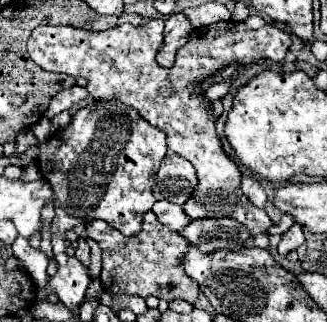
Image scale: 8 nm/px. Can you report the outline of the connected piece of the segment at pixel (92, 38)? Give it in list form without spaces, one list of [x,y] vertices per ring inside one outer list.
[[[161,17],[151,19],[141,27],[125,23],[101,33],[77,29],[71,25],[43,25],[31,33],[27,49],[31,59],[41,69],[53,73],[67,73],[73,77],[85,77],[87,91],[93,99],[117,99],[133,107],[149,125],[167,133],[169,149],[185,157],[195,167],[199,177],[199,187],[183,205],[185,213],[191,219],[231,217],[239,221],[253,237],[267,235],[273,221],[263,209],[255,207],[243,195],[241,171],[221,149],[221,141],[215,133],[215,119],[209,117],[211,105],[203,101],[203,93],[195,93],[191,85],[233,61],[281,61],[291,45],[291,37],[273,25],[265,25],[263,29],[251,31],[237,21],[213,23],[209,27],[193,29],[189,41],[177,51],[173,67],[165,69],[155,63],[155,55],[163,43],[163,25],[165,23]]]

